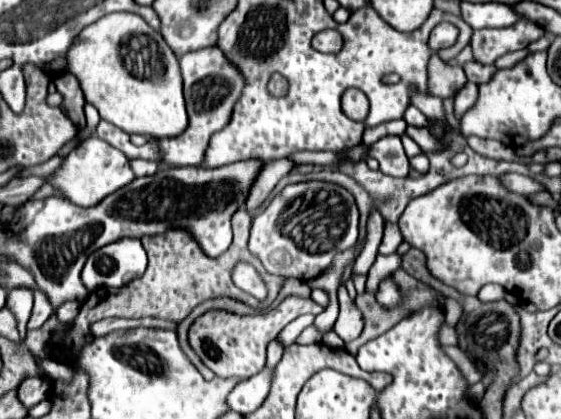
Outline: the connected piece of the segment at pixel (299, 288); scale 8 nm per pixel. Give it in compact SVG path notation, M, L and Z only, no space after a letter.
M287 278L285 280L285 286L281 290L281 294L278 295L275 300L279 305L287 296L299 296L299 298L311 298L311 288L303 282L303 280L297 280L297 278Z

